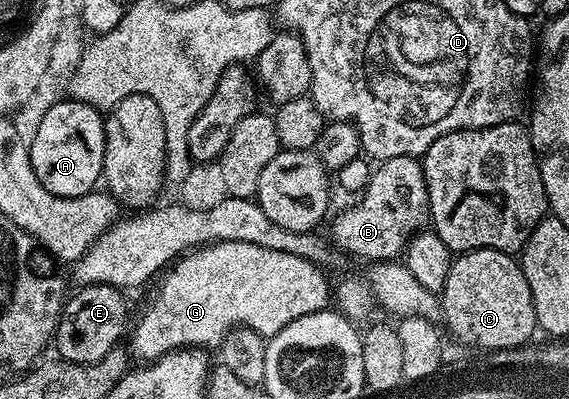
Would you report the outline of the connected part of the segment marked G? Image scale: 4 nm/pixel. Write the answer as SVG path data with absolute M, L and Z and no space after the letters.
M218 241L208 245L202 245L196 249L190 249L180 256L156 280L157 288L153 291L153 296L149 299L149 304L141 311L141 316L137 319L137 324L132 324L131 335L133 331L133 343L131 342L131 351L134 356L137 355L138 360L152 361L163 357L169 351L179 351L182 349L213 349L220 348L221 343L229 336L229 332L234 329L246 327L255 333L272 337L275 333L279 333L279 329L283 329L287 325L291 325L291 321L295 321L299 317L303 317L307 313L315 313L316 311L324 311L331 303L331 283L329 287L329 279L324 275L322 268L316 263L307 261L303 257L295 257L295 253L283 253L279 249L263 249L263 245L251 245L247 241Z

